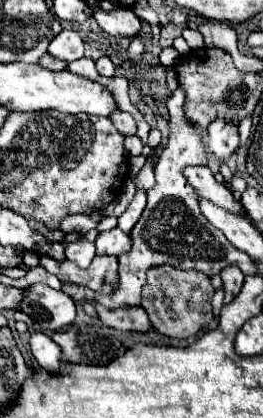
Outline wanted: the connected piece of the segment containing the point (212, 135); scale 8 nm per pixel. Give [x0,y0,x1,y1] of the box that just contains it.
[205,120,239,162]

